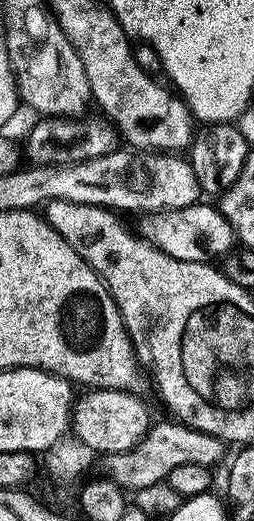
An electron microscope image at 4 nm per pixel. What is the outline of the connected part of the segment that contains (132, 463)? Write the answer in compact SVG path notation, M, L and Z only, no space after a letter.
M169 422L170 424L155 423L150 431L146 433L146 437L133 448L131 452L119 452L113 457L114 460L110 466L114 470L113 475L118 482L124 486L129 485L131 480L135 489L150 487L153 484L163 483L169 477L172 470L176 470L176 466L200 466L201 468L213 469L214 464L218 464L226 456L227 441L216 438L207 432L198 432L189 424L181 422Z

